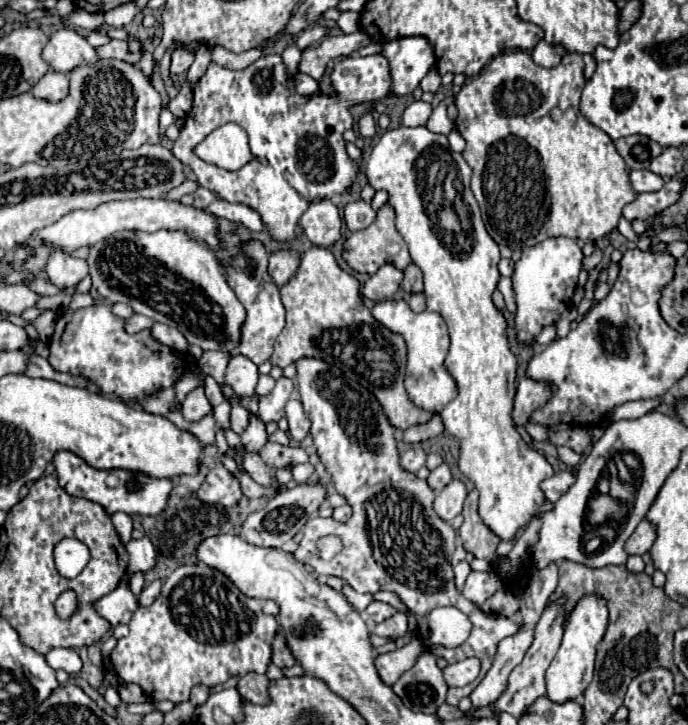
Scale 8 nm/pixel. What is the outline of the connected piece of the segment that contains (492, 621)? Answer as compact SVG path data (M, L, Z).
M468 601L468 617L472 619L476 633L470 633L470 637L458 649L434 647L432 653L442 655L446 661L462 661L466 657L478 657L482 661L482 671L480 671L480 679L482 679L494 661L498 643L508 635L516 635L520 631L520 625L502 615L498 617L486 615L482 609L478 609L470 601Z

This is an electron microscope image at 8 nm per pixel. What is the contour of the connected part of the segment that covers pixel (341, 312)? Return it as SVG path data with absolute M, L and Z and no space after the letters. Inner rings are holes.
M310 247L302 255L302 263L296 269L294 277L286 285L280 287L280 295L282 295L282 303L286 307L286 327L276 339L274 353L270 357L272 365L278 365L284 369L302 357L324 359L326 363L340 367L348 375L348 379L360 381L368 391L372 391L376 395L376 399L382 403L382 407L394 427L404 431L412 425L422 425L432 419L432 413L416 407L404 389L404 367L406 367L404 339L400 339L400 335L388 331L382 323L372 319L370 311L358 311L362 305L360 283L356 281L354 275L350 275L338 267L334 255L328 249Z

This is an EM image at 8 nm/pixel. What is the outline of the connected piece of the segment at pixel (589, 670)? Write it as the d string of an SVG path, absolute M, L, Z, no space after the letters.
M586 595L580 599L576 609L570 613L562 645L552 661L552 665L546 671L546 687L548 687L548 699L554 703L568 703L576 701L584 691L588 689L594 673L594 657L596 657L596 645L600 643L608 623L608 609L604 599L598 595Z

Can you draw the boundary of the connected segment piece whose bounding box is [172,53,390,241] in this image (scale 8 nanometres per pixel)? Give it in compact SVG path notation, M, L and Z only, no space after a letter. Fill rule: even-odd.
M274 53L262 55L242 71L230 71L210 63L208 71L192 87L194 107L190 117L186 117L172 151L196 173L202 187L208 187L230 203L252 207L260 213L274 239L288 241L294 237L300 215L314 199L330 199L332 195L350 189L356 171L348 159L346 141L342 137L346 129L354 127L354 115L350 109L354 105L374 105L378 99L386 97L390 91L390 79L388 61L382 55L350 55L338 61L332 69L330 95L318 91L310 97L302 97L296 93L290 77L278 81L282 71L286 73L286 65ZM230 121L238 123L248 133L252 155L260 157L260 161L252 161L240 171L224 171L202 161L194 153L204 137ZM306 193L312 193L312 199Z

